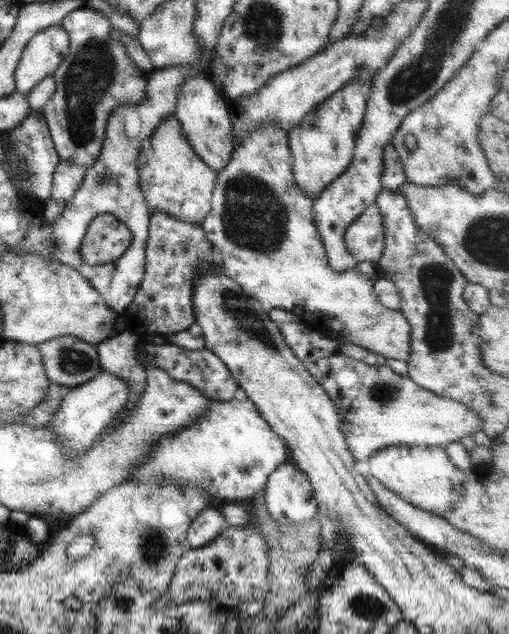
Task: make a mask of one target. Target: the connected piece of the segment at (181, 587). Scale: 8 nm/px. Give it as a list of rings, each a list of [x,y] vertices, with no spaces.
[[[251,523],[242,526],[227,525],[205,546],[190,548],[177,560],[173,575],[168,585],[168,590],[153,603],[154,609],[160,609],[164,605],[181,603],[188,599],[209,599],[227,607],[235,607],[243,602],[263,600],[268,592],[268,572],[269,560],[267,548],[261,534]]]

